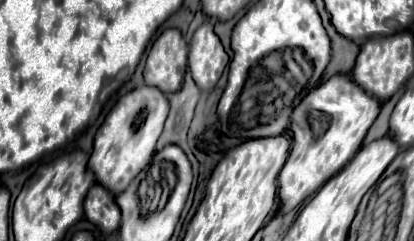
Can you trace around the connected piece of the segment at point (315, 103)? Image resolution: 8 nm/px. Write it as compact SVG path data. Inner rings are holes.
M337 72L327 82L313 88L291 114L293 142L289 158L279 174L281 212L299 206L309 194L317 192L335 176L361 148L363 138L379 114L381 102L365 92L349 74Z

